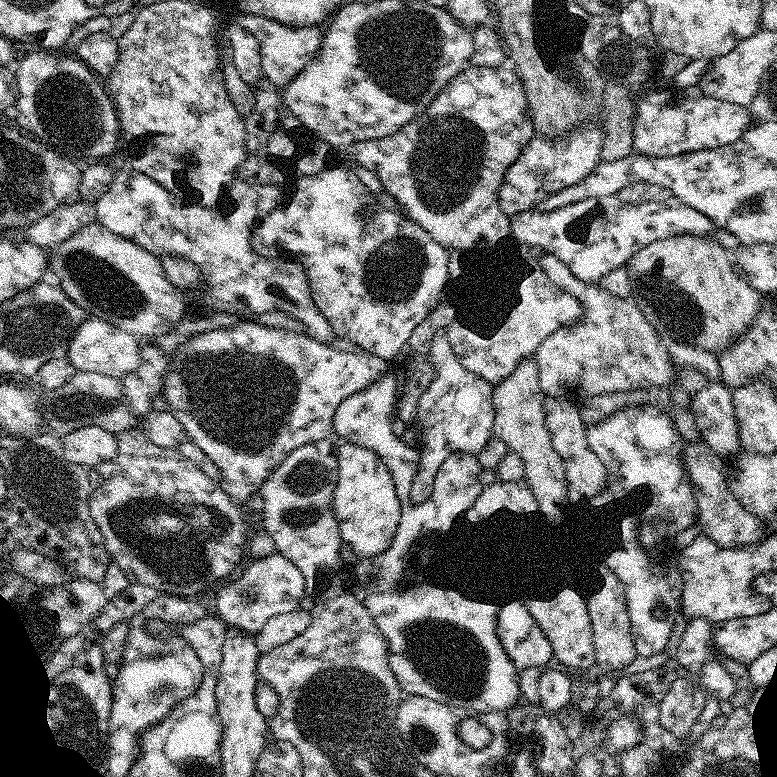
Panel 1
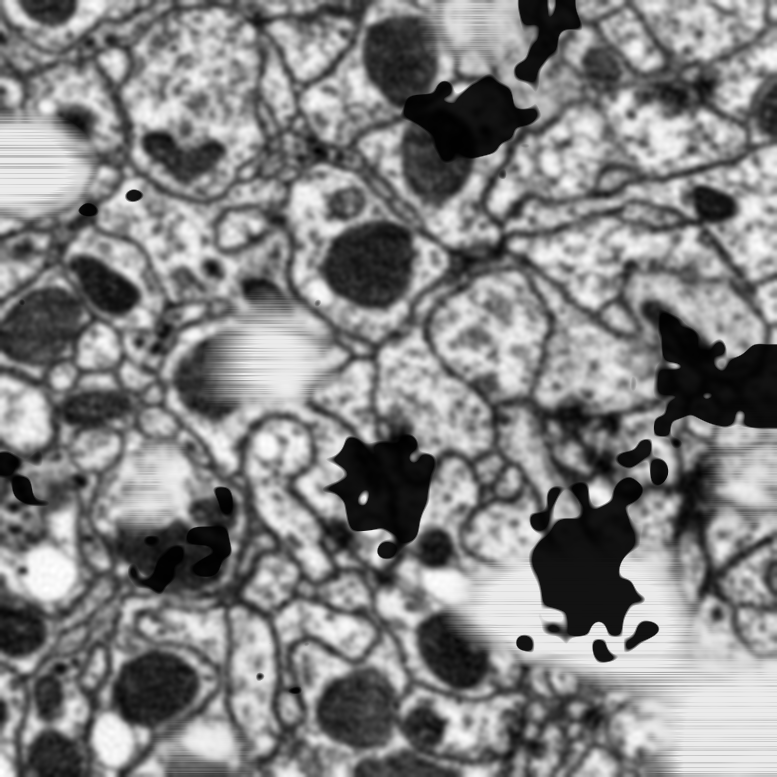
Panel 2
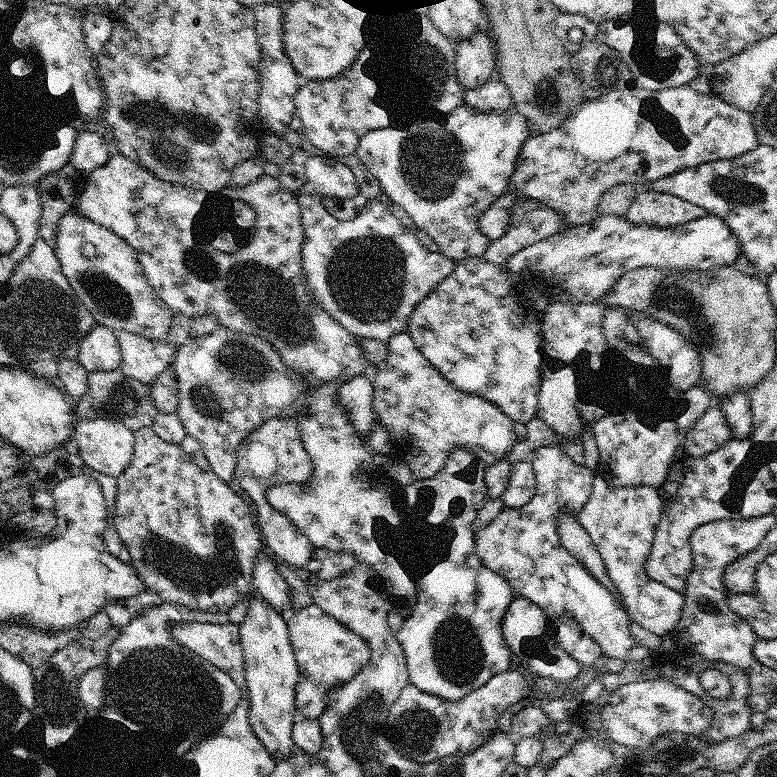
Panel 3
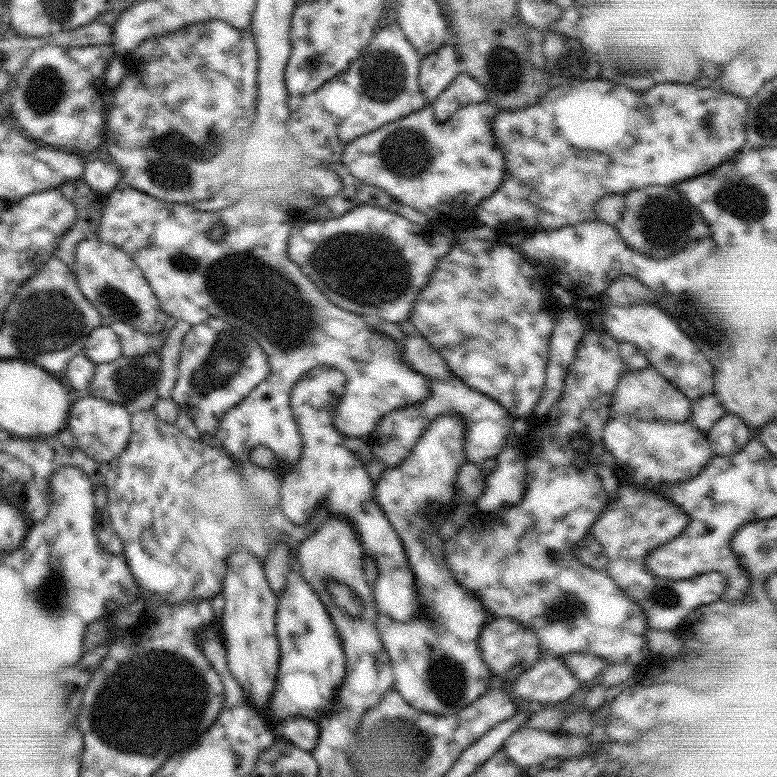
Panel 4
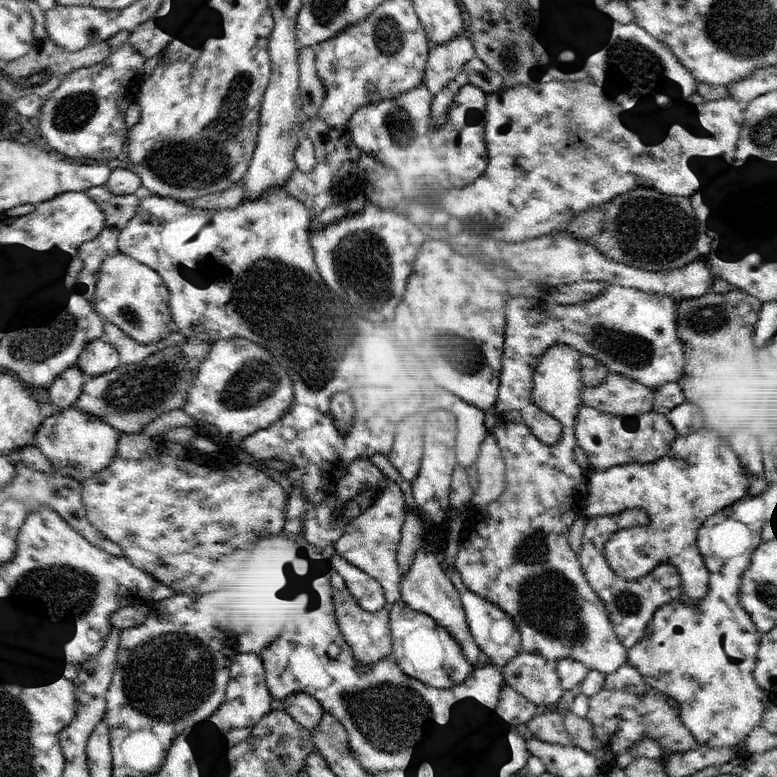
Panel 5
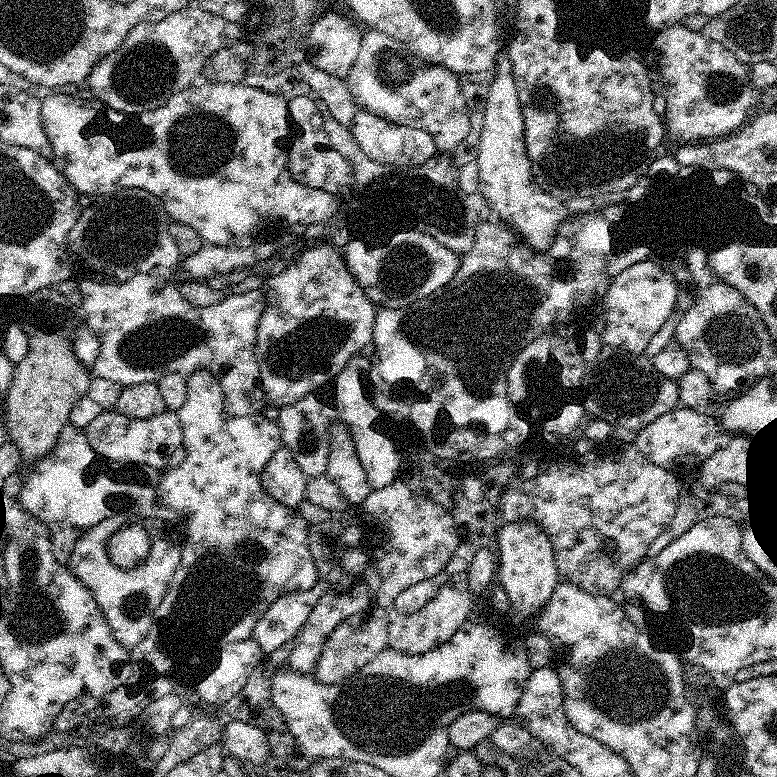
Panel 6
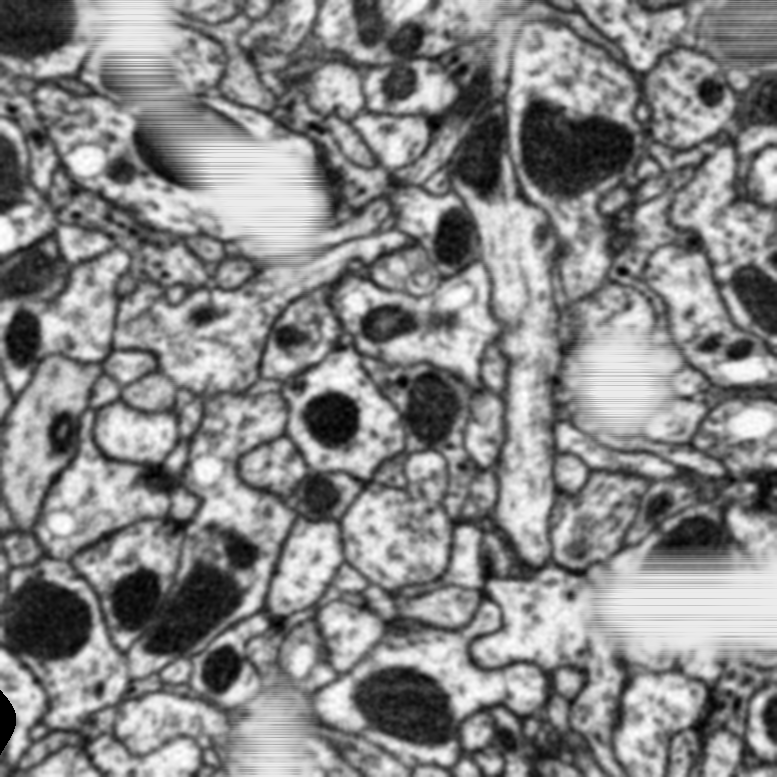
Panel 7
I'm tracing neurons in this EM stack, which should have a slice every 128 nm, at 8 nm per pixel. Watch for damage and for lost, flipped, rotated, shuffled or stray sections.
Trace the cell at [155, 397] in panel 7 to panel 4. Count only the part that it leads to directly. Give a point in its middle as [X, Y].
[647, 396]

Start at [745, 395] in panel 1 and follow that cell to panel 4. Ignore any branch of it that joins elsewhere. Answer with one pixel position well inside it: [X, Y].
[731, 435]

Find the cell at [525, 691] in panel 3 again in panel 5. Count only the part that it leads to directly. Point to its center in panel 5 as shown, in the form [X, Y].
[389, 720]

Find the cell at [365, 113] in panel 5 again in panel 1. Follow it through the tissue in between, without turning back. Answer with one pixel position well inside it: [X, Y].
[448, 171]

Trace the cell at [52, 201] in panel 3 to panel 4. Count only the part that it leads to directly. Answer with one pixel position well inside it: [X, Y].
[90, 204]

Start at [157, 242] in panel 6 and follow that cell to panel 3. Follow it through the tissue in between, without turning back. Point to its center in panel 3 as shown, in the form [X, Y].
[649, 208]

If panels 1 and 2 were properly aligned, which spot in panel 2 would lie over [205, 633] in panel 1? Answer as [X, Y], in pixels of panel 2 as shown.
[208, 630]

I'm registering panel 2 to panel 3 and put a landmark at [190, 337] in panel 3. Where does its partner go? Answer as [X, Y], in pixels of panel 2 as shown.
[190, 336]

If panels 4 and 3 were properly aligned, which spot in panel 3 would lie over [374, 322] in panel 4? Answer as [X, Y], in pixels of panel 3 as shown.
[378, 341]

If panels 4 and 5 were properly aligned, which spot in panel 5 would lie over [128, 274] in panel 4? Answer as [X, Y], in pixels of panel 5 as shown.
[141, 281]

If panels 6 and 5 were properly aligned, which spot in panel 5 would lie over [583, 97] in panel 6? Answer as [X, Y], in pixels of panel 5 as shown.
[206, 92]

